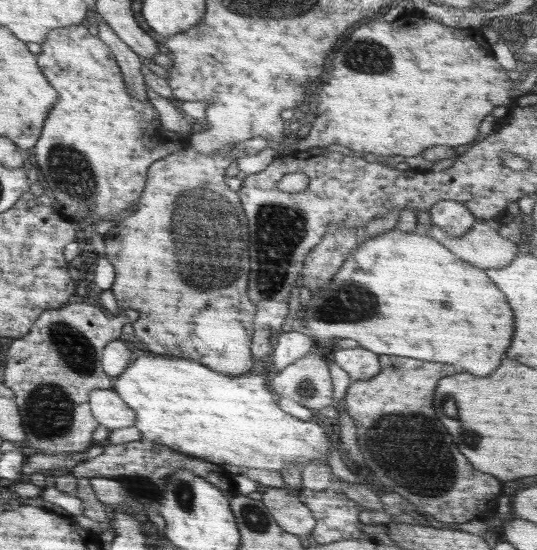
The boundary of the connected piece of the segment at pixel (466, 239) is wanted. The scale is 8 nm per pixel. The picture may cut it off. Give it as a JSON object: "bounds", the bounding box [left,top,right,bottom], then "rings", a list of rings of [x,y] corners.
{"bounds":[429,219,519,271],"rings":[[[481,219],[476,220],[472,228],[467,230],[462,236],[451,236],[451,234],[431,222],[429,236],[442,243],[458,258],[484,271],[492,268],[502,269],[503,266],[508,266],[519,253],[517,243],[504,238],[498,231],[492,229],[486,221],[482,221]]]}

